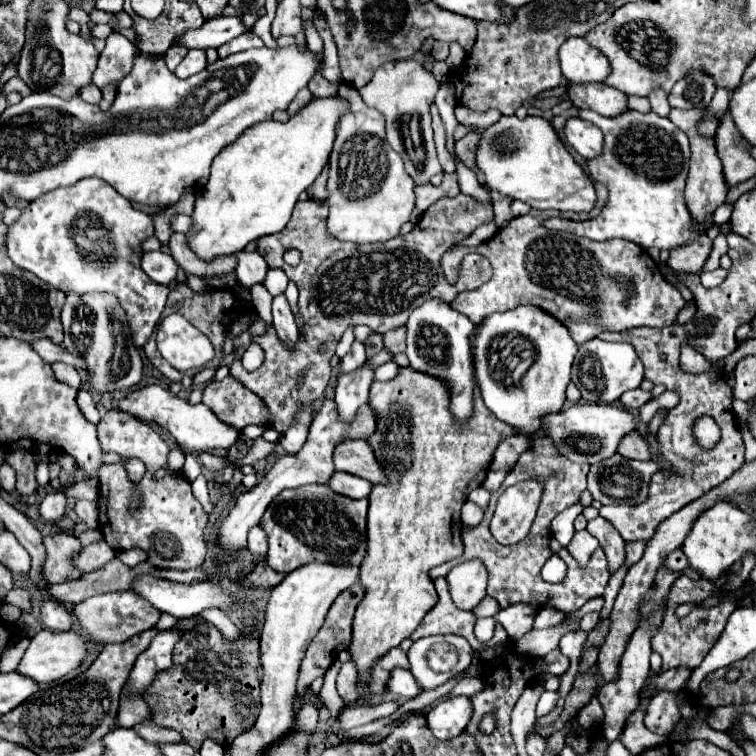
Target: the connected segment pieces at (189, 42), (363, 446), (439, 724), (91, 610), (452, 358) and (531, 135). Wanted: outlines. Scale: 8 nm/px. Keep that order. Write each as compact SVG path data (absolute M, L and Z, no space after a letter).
M222 16L216 20L206 20L200 28L186 30L180 38L174 40L174 46L184 46L188 50L192 50L192 48L202 48L202 50L218 48L218 46L230 42L232 38L240 36L246 30L250 30L250 28L246 28L240 18Z
M352 438L340 440L334 448L334 466L336 470L350 472L372 484L386 482L382 468L376 464L376 458L372 456L368 442L364 440L352 440Z
M450 696L440 700L428 714L428 728L440 740L454 738L462 734L472 716L472 706L466 696Z
M130 590L104 592L104 594L90 596L78 604L74 604L70 612L72 612L74 622L86 632L86 636L92 636L94 644L98 644L98 646L126 642L132 636L154 628L154 624L160 618L160 612L156 612L156 608L152 608L152 604L148 604L144 598L136 596Z
M432 298L426 300L422 306L418 306L408 322L406 322L406 332L408 332L408 346L406 346L406 356L410 360L410 366L420 370L420 372L428 372L432 376L440 376L440 380L446 380L448 386L452 388L452 414L456 416L456 420L464 422L468 420L468 416L472 414L472 352L470 352L470 334L472 328L476 328L472 324L472 320L468 320L468 316L456 312L454 308L450 308L448 302Z
M502 116L496 124L482 130L476 148L476 166L484 174L488 190L522 200L538 210L586 212L596 202L592 180L568 154L552 124L538 116L524 120Z

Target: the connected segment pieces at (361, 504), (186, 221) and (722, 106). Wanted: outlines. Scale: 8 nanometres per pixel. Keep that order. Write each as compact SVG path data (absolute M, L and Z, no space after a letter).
M308 484L284 490L262 516L269 549L266 560L276 572L288 574L308 562L326 562L336 566L360 566L366 550L366 514L368 498L352 500L332 492L326 484Z
M178 214L178 216L174 216L174 220L172 220L172 230L174 230L174 232L184 232L184 234L186 234L186 232L192 228L192 224L194 224L192 216Z
M718 88L716 94L714 94L712 104L710 104L706 110L712 112L712 114L716 114L716 116L720 118L720 116L724 114L724 110L728 108L728 102L730 102L730 92L728 92L726 88Z

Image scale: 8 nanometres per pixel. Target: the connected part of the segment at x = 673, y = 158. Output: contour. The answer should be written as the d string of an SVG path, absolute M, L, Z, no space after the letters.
M580 110L578 116L598 126L604 134L604 152L588 160L588 172L594 180L602 182L608 188L608 202L596 218L588 222L568 222L566 232L572 232L576 236L586 236L598 242L608 238L624 238L642 248L658 248L658 250L672 250L694 238L696 230L684 202L684 182L688 176L688 162L690 162L688 136L680 128L676 128L668 118L662 118L656 112L642 114L638 110L626 110L618 116L608 118L594 110Z

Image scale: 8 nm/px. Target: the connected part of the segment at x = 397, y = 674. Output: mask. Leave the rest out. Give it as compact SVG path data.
M394 668L390 672L390 680L386 690L394 696L402 696L402 698L414 698L420 694L420 686L416 684L414 676L406 670L406 668Z

